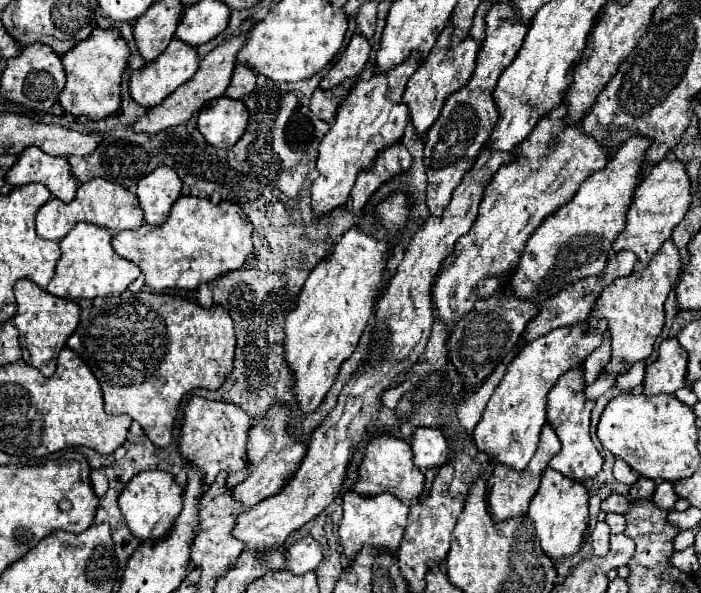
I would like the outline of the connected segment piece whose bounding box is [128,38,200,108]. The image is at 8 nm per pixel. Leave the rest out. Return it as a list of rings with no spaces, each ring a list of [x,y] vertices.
[[[174,38],[174,40],[168,44],[166,52],[162,52],[162,56],[158,56],[158,60],[148,62],[144,68],[136,70],[136,72],[130,76],[128,86],[130,86],[130,96],[132,96],[132,100],[138,102],[140,106],[146,106],[146,108],[152,108],[152,106],[162,104],[162,100],[164,100],[166,96],[170,96],[180,84],[184,84],[186,80],[190,80],[190,78],[196,74],[198,62],[200,62],[200,58],[198,58],[198,54],[196,54],[196,48],[192,48],[192,46],[184,44],[182,40]]]

